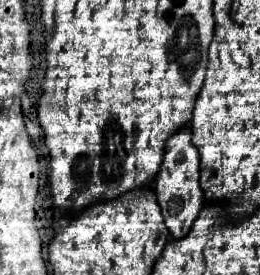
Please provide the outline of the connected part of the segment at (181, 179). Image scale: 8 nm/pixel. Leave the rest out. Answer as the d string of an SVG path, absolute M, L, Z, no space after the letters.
M189 128L179 130L177 134L173 134L173 138L167 140L165 160L155 178L155 196L157 196L157 204L161 206L165 226L171 232L171 238L173 240L185 238L205 204L201 186L199 186L199 152L197 148L193 148Z

